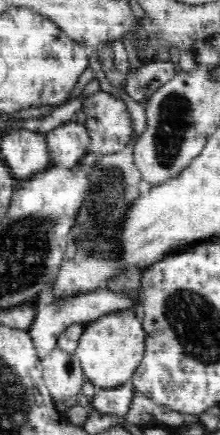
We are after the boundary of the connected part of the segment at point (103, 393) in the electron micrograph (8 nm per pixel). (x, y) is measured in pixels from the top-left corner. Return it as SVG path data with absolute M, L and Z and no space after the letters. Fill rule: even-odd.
M130 384L114 388L99 388L94 390L94 396L89 401L90 409L105 415L126 415L132 402Z

